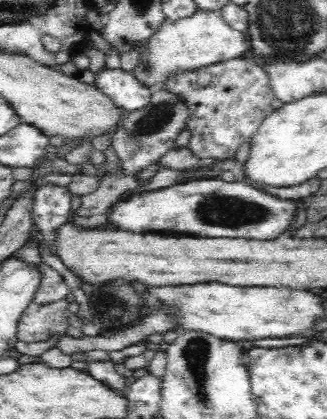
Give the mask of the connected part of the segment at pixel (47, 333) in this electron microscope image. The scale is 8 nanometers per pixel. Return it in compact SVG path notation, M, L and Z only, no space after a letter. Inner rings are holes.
M66 300L47 305L31 301L17 320L18 341L33 343L45 341L57 334L63 336L69 327L69 304Z

